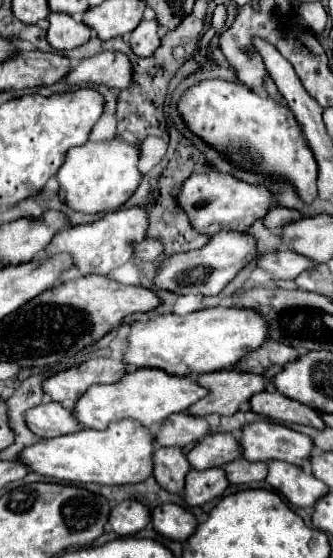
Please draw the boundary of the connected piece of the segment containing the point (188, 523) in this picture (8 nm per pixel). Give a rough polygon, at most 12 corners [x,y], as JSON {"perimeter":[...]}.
{"perimeter":[[180,505],[152,509],[152,527],[166,539],[186,541],[196,517]]}

